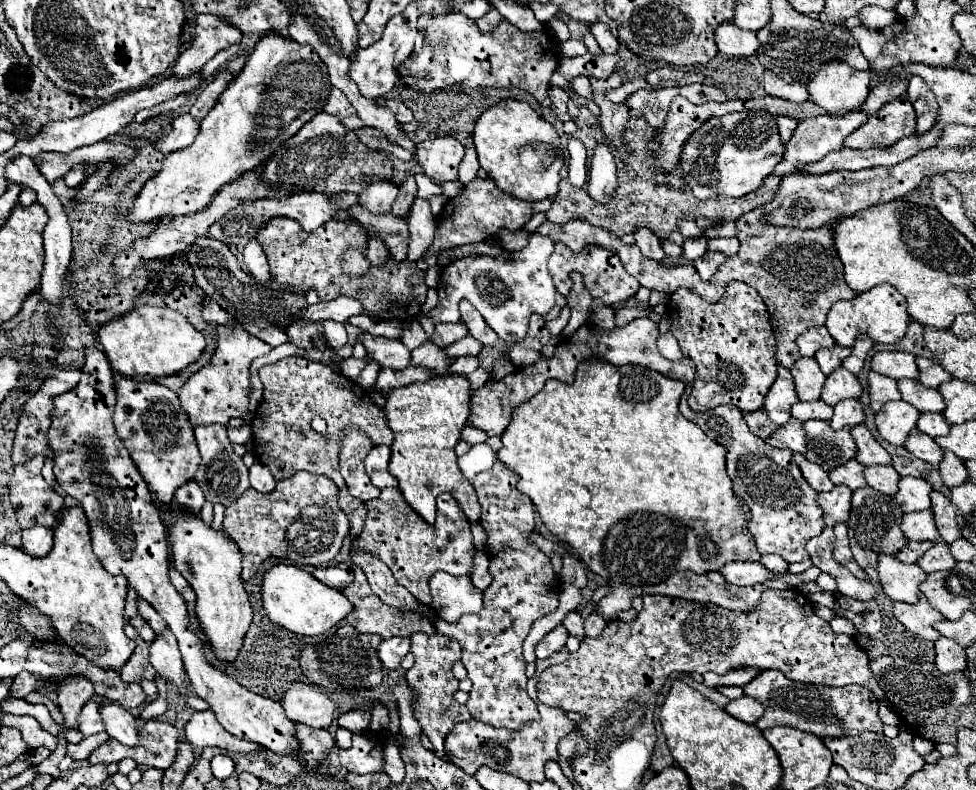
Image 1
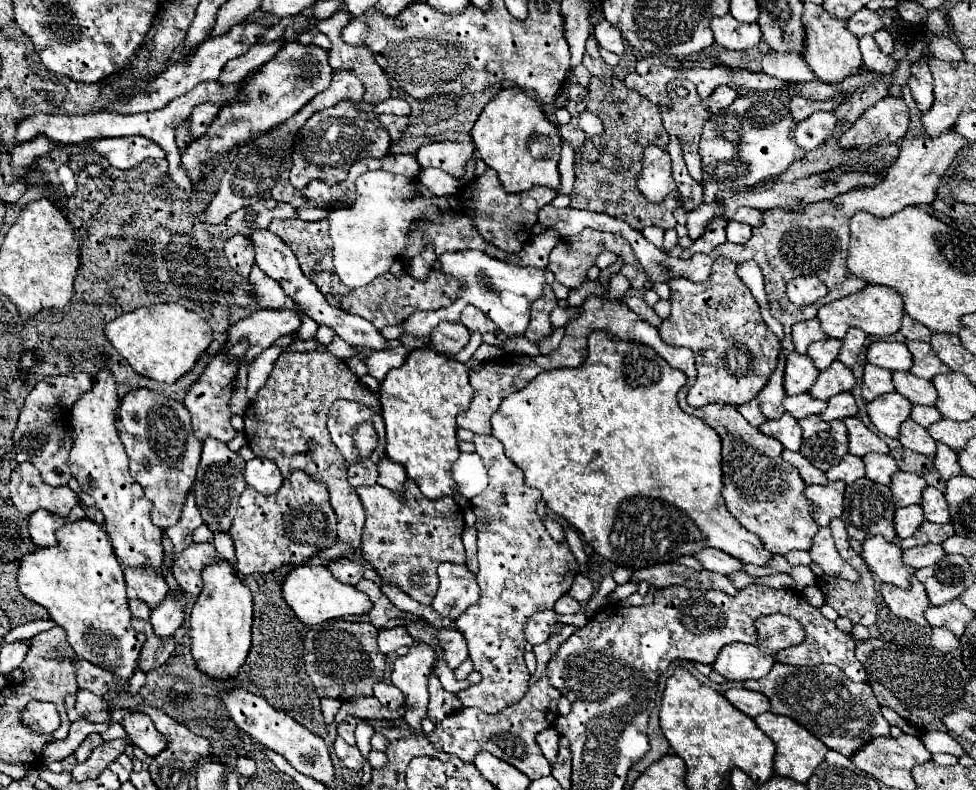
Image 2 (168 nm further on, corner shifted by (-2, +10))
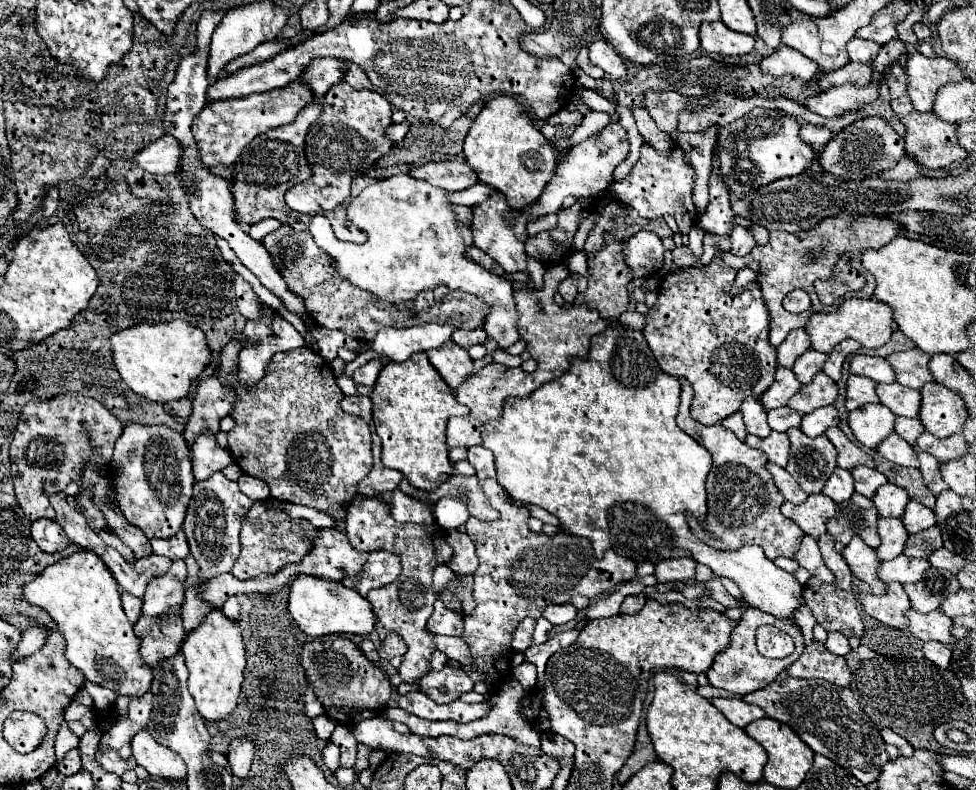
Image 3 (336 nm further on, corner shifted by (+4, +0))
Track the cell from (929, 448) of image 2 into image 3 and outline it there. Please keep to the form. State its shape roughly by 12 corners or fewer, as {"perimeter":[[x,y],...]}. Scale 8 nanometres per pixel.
{"perimeter":[[898,434],[876,448],[886,460],[918,468],[916,452]]}

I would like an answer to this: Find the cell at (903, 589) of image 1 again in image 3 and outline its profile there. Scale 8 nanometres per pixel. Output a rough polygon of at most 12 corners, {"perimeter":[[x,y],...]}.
{"perimeter":[[858,536],[842,550],[852,574],[884,594],[886,584],[876,576],[880,560],[874,548]]}

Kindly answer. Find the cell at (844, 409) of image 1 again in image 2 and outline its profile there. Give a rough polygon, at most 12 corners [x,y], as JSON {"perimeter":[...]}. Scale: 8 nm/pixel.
{"perimeter":[[850,392],[828,400],[822,420],[844,420],[856,416],[858,408]]}

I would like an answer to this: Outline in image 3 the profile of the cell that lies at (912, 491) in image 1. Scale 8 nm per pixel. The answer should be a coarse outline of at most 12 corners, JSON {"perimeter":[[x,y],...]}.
{"perimeter":[[896,484],[878,488],[872,502],[878,516],[900,518],[908,500]]}

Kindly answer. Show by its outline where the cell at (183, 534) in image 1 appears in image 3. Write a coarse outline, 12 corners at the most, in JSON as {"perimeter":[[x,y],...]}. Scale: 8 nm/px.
{"perimeter":[[212,610],[182,644],[208,722],[234,712],[246,666],[240,626]]}

